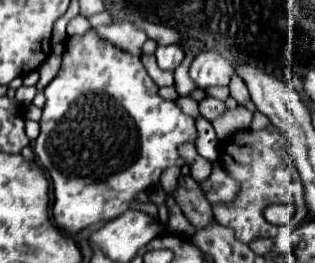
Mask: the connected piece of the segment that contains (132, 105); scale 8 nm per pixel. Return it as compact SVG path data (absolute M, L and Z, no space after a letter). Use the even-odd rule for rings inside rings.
M93 30L67 40L63 66L43 94L47 102L39 122L41 134L33 144L33 152L53 182L53 220L67 234L75 234L99 222L109 222L127 212L139 192L159 182L163 170L185 166L179 146L197 142L193 116L185 114L175 102L159 96L159 86L147 74L139 58L99 38Z

